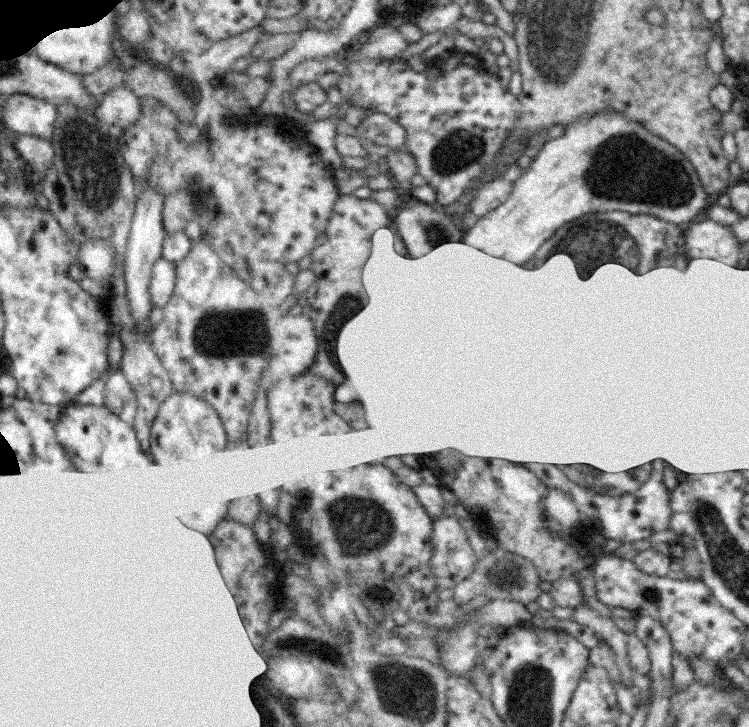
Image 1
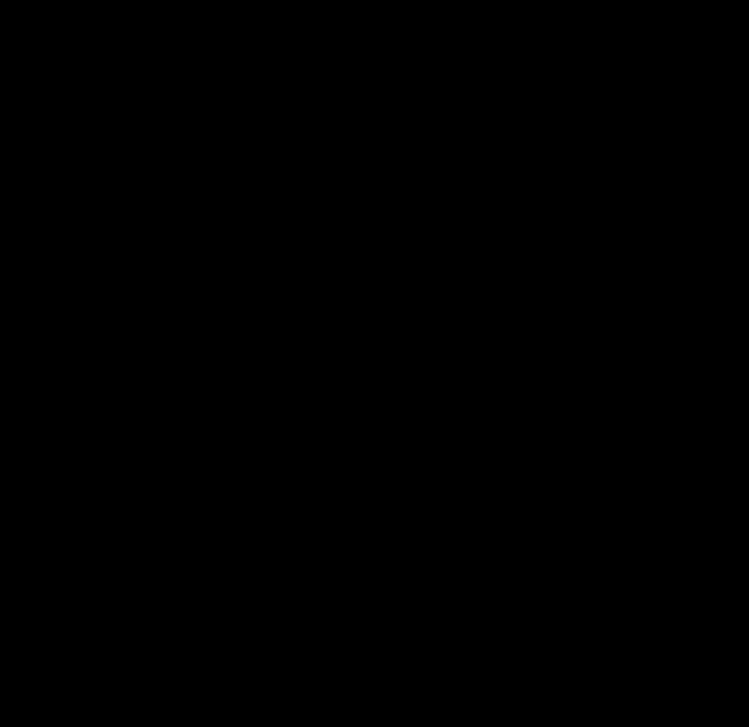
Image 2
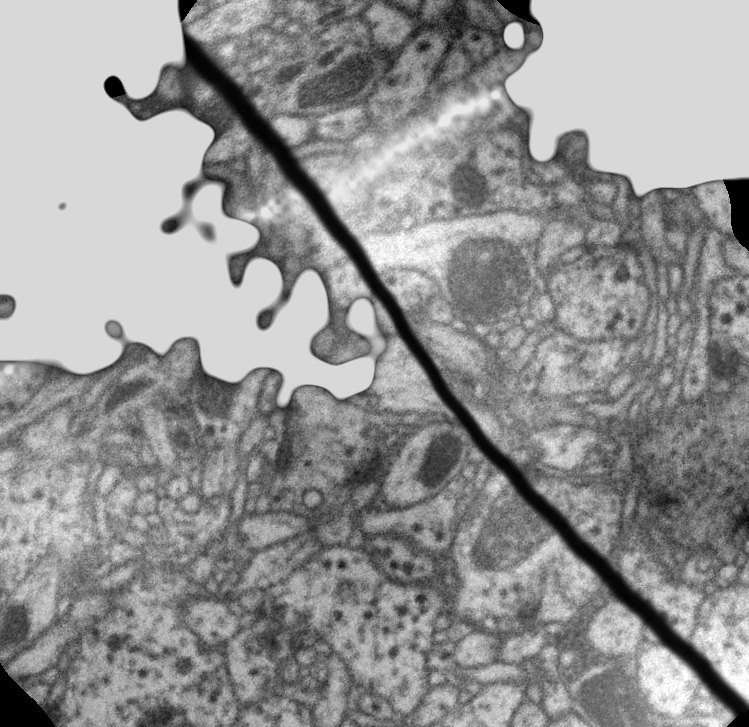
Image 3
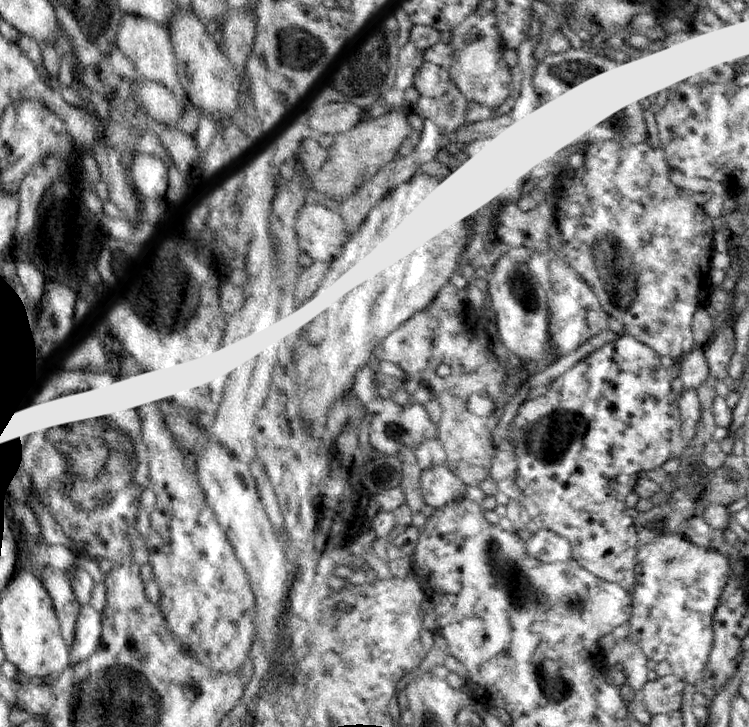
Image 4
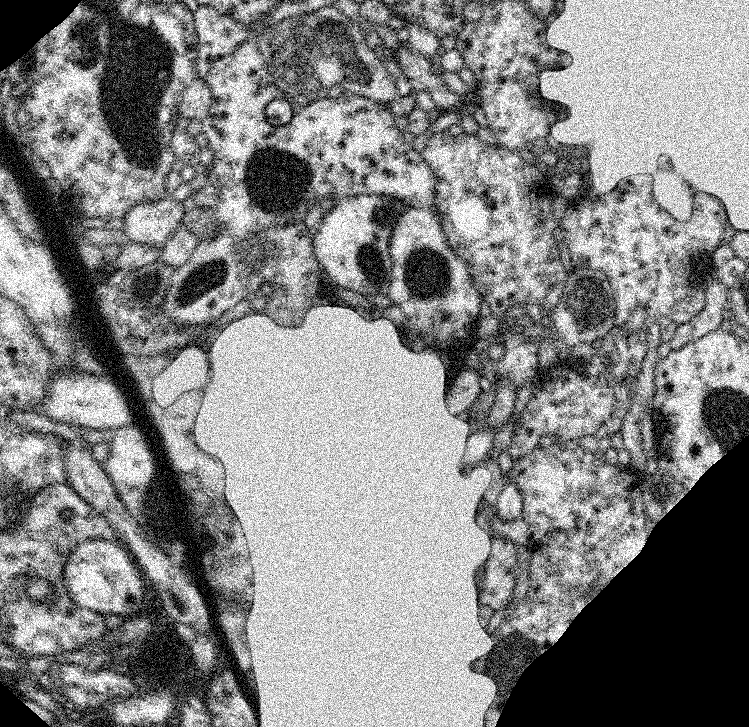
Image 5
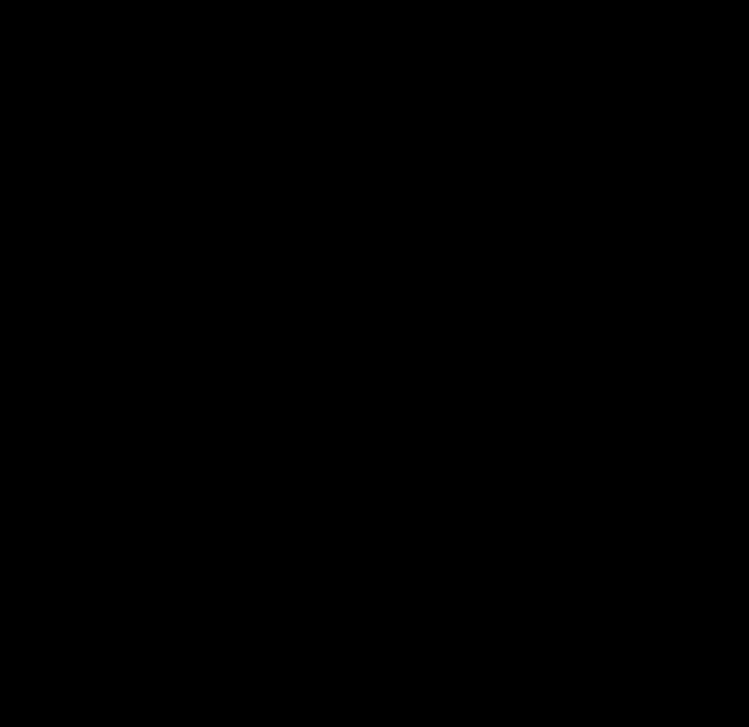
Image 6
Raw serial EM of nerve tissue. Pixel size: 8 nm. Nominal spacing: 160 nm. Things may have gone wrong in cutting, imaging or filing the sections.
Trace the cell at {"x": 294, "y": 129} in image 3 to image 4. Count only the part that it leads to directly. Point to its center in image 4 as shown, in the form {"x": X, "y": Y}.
{"x": 146, "y": 173}

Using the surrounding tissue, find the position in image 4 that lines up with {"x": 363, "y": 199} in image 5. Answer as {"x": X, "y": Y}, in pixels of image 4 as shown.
{"x": 581, "y": 365}

